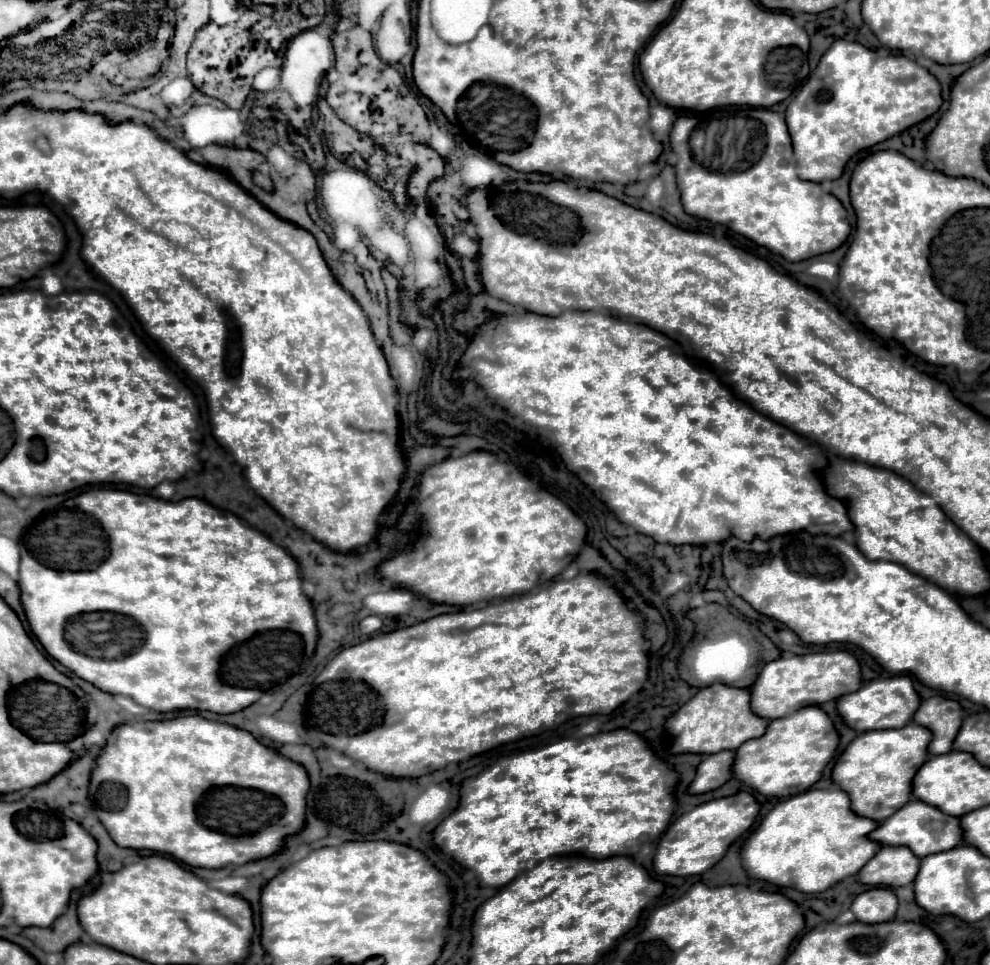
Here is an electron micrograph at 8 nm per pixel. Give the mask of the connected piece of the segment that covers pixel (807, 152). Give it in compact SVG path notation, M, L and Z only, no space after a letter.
M836 40L830 46L830 50L820 58L814 76L804 84L804 88L796 94L796 98L790 102L786 110L786 124L792 136L798 176L810 182L840 178L848 160L854 154L868 150L874 144L880 144L912 128L918 122L924 122L926 118L930 118L940 110L942 102L944 100L942 100L940 82L912 58L906 56L882 58L858 42Z

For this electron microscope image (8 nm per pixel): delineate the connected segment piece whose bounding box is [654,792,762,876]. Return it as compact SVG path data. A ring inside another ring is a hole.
M738 792L734 796L704 802L696 806L692 812L682 814L668 828L666 836L660 840L654 856L654 870L658 874L672 874L672 876L694 876L706 872L726 856L728 848L738 838L742 838L754 826L760 808L762 806L754 798L754 794Z

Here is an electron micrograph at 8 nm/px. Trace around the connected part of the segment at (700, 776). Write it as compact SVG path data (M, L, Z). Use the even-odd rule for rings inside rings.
M724 750L718 754L704 756L696 770L696 780L690 786L692 794L704 794L710 790L720 788L724 782L732 778L732 766L736 760L734 750Z

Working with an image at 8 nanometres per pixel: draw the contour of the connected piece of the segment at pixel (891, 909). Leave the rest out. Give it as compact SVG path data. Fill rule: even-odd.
M870 888L858 894L852 902L852 912L858 922L880 924L894 918L898 910L898 898L890 888Z

